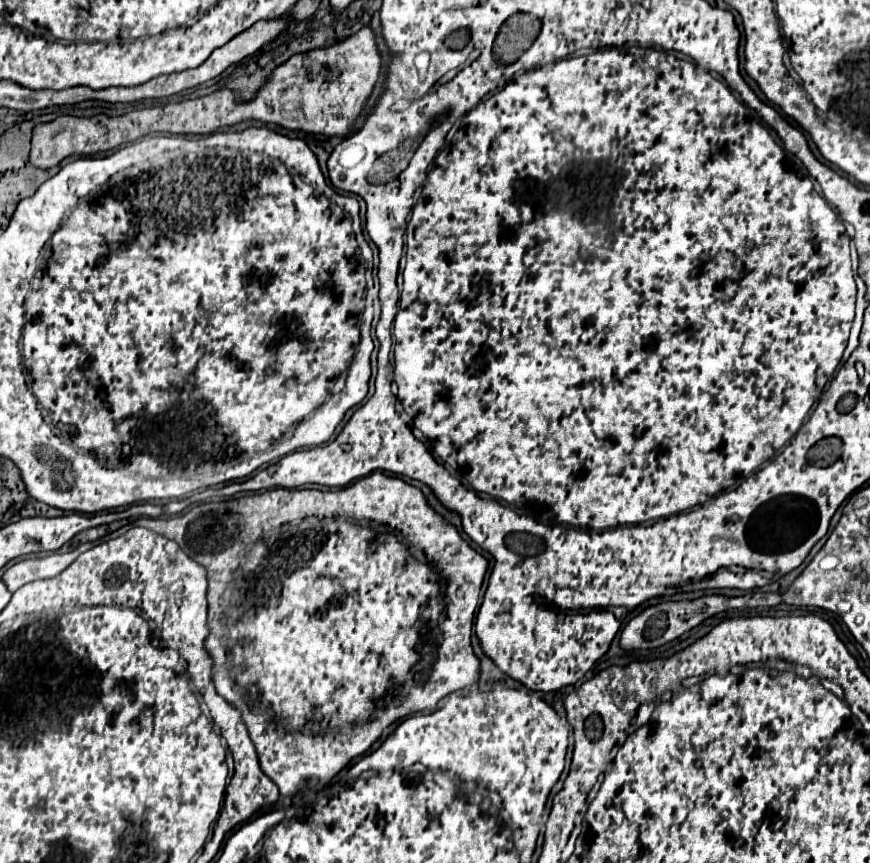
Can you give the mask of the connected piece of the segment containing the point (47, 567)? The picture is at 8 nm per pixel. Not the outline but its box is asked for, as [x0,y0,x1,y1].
[2,544,92,592]

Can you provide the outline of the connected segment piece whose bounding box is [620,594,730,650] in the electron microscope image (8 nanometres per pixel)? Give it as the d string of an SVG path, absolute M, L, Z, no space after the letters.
M712 594L712 596L702 596L698 600L690 600L690 602L662 602L656 606L646 608L642 614L638 614L636 618L632 618L626 628L620 634L620 648L622 650L652 650L652 648L660 648L676 638L680 638L684 632L692 630L694 626L702 624L706 618L716 616L724 610L730 608L728 598Z

